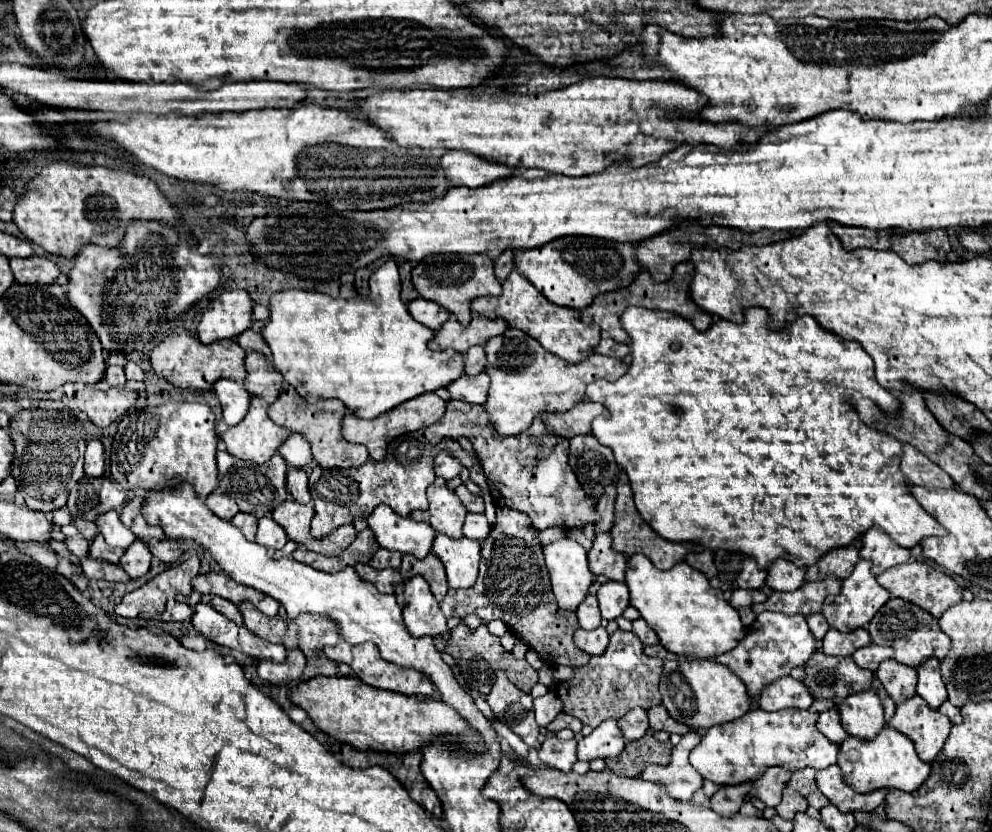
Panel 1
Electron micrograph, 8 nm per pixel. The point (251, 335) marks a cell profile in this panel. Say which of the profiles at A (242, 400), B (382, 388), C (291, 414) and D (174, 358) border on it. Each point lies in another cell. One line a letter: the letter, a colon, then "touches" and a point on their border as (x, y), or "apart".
A: apart
B: touches (265, 340)
C: apart
D: touches (240, 346)

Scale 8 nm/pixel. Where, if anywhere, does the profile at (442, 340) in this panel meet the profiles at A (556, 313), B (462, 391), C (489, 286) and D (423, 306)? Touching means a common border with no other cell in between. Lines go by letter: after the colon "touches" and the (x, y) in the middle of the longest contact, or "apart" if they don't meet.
A: touches (492, 317)
B: apart
C: touches (459, 322)
D: touches (443, 323)

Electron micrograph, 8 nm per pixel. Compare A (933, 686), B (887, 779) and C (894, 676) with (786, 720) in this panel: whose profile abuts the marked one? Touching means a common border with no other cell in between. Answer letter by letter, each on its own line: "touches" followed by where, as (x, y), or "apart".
A: apart
B: touches (837, 754)
C: apart

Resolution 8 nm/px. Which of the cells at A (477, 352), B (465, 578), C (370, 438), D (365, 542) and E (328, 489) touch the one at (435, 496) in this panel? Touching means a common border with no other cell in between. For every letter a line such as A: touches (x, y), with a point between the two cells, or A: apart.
A: apart
B: touches (449, 535)
C: apart
D: apart
E: touches (427, 501)

